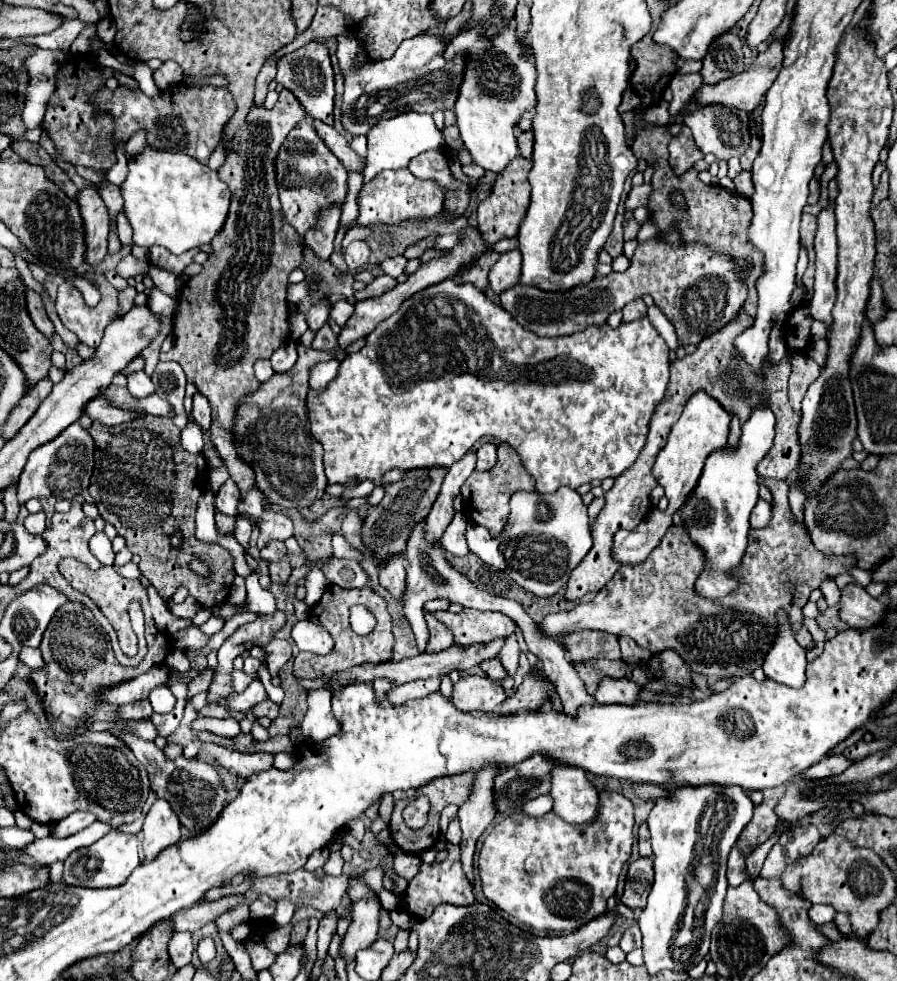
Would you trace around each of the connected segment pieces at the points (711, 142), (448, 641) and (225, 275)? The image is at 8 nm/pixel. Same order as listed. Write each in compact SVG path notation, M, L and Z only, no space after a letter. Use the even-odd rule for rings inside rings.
M688 103L682 107L680 113L690 113L690 115L684 115L682 121L686 127L690 127L692 131L692 137L696 141L696 147L708 155L716 155L718 159L730 159L730 157L740 157L748 147L750 147L750 115L746 111L738 111L738 109L732 109L732 107L722 107L722 105L706 105L706 107L700 107L696 111L688 111ZM742 123L744 123L744 135L742 135ZM728 137L728 139L726 139Z
M424 613L424 619L426 619L426 625L428 625L428 645L426 645L426 651L428 653L438 653L438 651L444 651L448 647L454 645L454 637L450 633L450 629L446 625L442 625L432 613Z
M282 89L276 105L272 109L264 109L254 105L248 111L248 121L244 129L236 133L236 153L230 153L224 165L218 169L218 177L230 187L232 203L228 219L222 231L212 241L212 253L208 261L202 265L202 271L194 275L178 295L178 311L172 323L174 345L168 353L160 355L162 361L176 361L184 369L186 377L196 385L196 389L210 401L212 407L212 443L218 449L222 461L228 467L232 481L238 489L256 489L254 471L246 465L238 453L236 445L232 443L232 417L236 411L238 399L248 395L250 391L258 389L260 383L254 379L254 361L256 359L270 359L270 355L284 343L288 337L288 301L286 301L286 285L290 271L298 269L304 261L304 241L302 237L284 221L280 201L278 201L278 187L276 187L276 157L282 141L290 133L290 129L304 119L304 109L300 107L298 99L288 91Z

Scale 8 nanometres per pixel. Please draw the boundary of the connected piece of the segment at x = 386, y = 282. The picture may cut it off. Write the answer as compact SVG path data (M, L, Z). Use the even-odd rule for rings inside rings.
M380 275L380 277L372 279L372 283L368 283L362 291L356 291L354 297L356 297L356 301L364 301L364 299L370 299L370 297L380 297L386 291L390 291L394 285L396 285L396 279L394 277Z

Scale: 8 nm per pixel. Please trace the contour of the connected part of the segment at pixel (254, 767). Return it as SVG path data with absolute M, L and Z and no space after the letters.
M204 743L204 749L210 755L214 755L222 767L232 769L232 773L244 779L248 779L252 773L268 771L274 763L274 755L270 753L240 753L240 751L232 751L214 743Z

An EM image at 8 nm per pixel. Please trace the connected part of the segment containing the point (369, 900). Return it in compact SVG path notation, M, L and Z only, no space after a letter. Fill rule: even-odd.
M364 897L358 903L354 903L354 915L352 923L342 937L342 955L344 959L356 957L360 949L370 947L370 943L378 937L380 929L380 899L378 897Z

